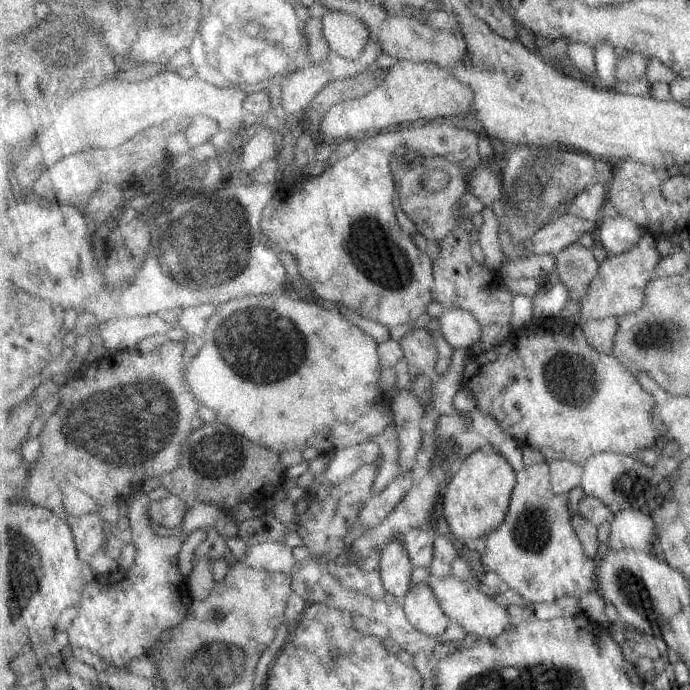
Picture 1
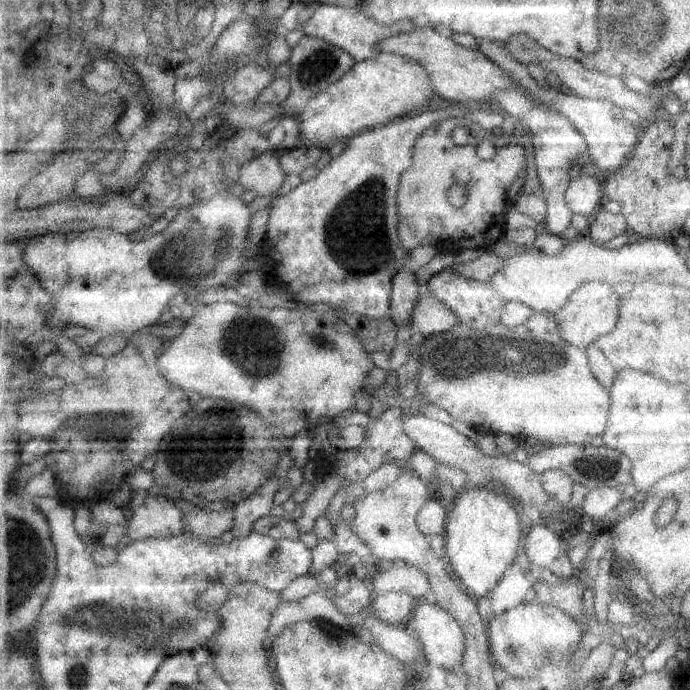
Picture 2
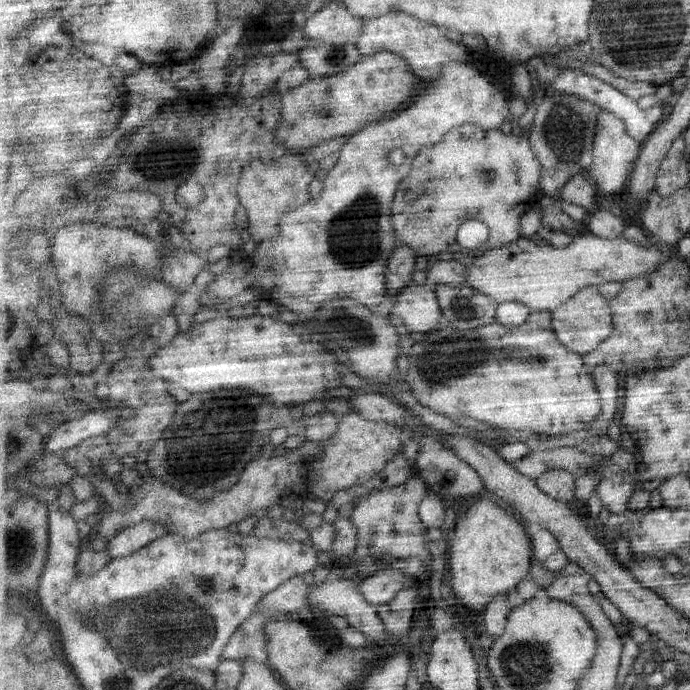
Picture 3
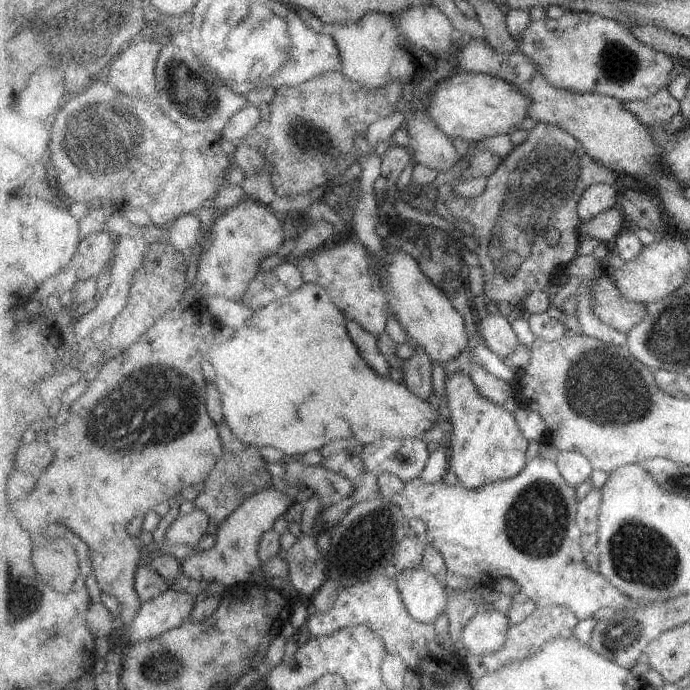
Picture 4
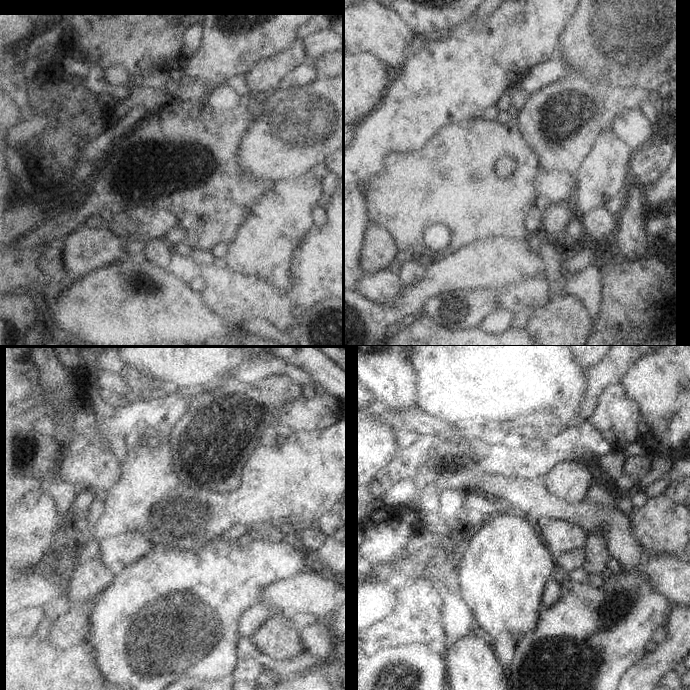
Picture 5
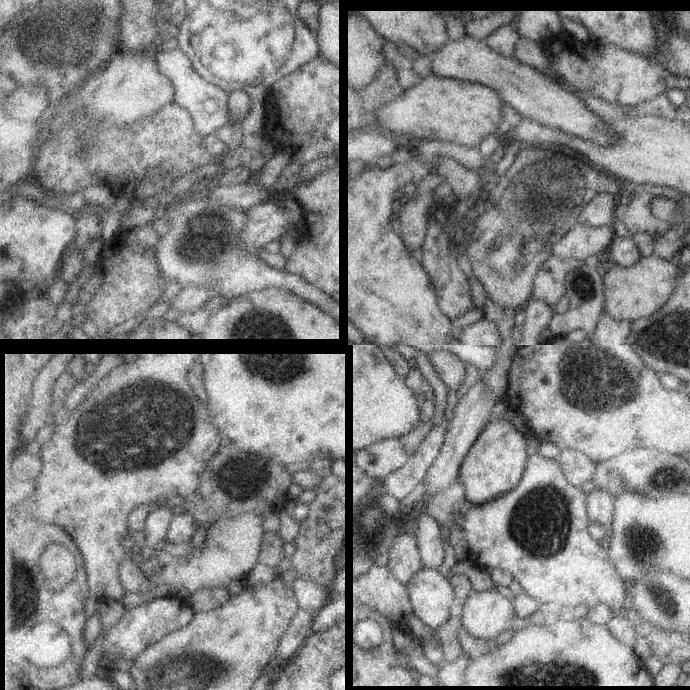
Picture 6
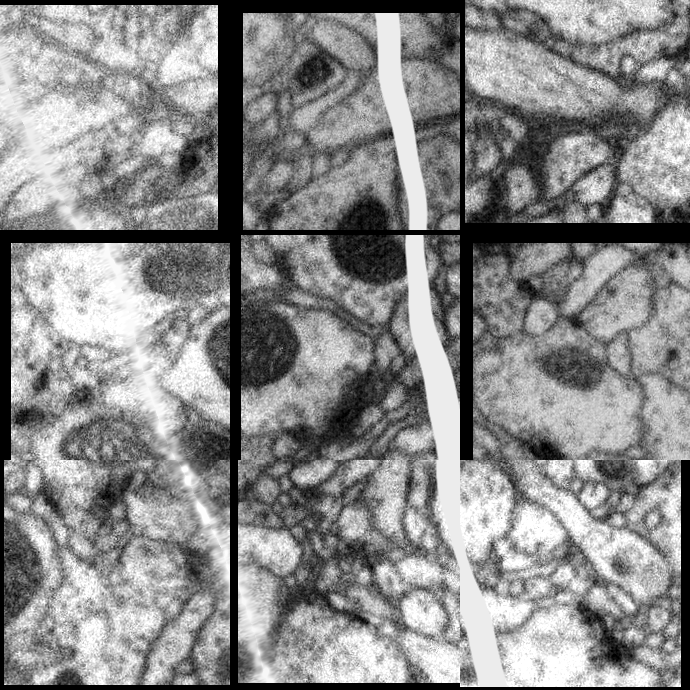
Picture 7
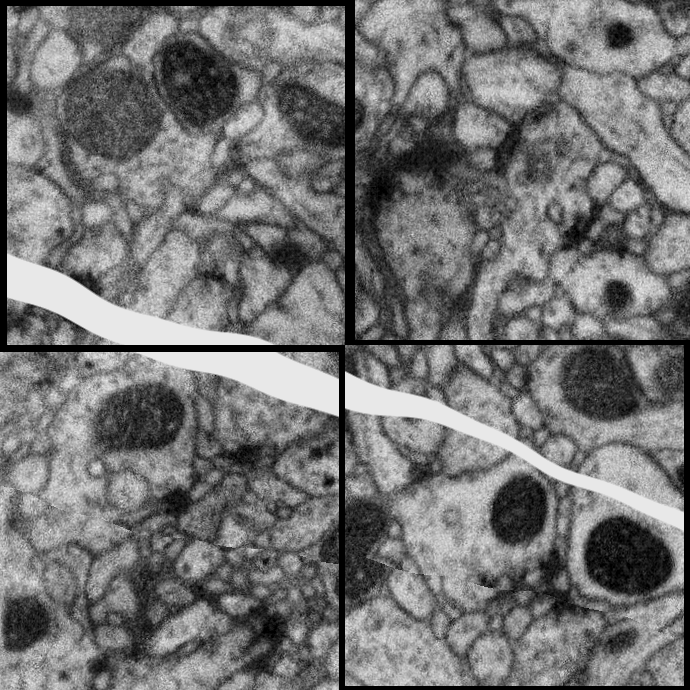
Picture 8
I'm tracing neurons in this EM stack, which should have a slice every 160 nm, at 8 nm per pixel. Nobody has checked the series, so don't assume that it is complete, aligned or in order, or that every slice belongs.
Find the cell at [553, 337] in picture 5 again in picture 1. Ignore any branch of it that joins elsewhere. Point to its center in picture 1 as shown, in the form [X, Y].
[619, 290]

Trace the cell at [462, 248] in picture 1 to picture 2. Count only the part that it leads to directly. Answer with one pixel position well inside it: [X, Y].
[478, 304]

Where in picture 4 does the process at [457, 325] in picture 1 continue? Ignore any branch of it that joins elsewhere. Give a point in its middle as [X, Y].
[496, 332]

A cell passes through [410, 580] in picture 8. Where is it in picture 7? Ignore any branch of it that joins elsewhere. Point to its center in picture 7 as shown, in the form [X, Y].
[420, 610]

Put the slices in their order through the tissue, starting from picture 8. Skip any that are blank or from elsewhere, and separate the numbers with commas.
8, 4, 6, 1, 7, 2, 3, 5

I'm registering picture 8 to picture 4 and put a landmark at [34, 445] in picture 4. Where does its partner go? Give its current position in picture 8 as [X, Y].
[15, 453]

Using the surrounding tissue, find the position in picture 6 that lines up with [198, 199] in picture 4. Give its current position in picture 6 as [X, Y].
[192, 192]

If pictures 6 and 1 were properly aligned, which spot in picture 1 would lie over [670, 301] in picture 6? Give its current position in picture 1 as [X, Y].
[667, 290]

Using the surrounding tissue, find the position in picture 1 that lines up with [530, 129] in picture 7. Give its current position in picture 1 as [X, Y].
[517, 145]

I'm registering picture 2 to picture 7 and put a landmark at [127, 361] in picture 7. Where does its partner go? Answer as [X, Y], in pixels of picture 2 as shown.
[122, 341]

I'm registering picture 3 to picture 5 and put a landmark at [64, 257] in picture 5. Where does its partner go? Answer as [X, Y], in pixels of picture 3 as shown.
[68, 243]

